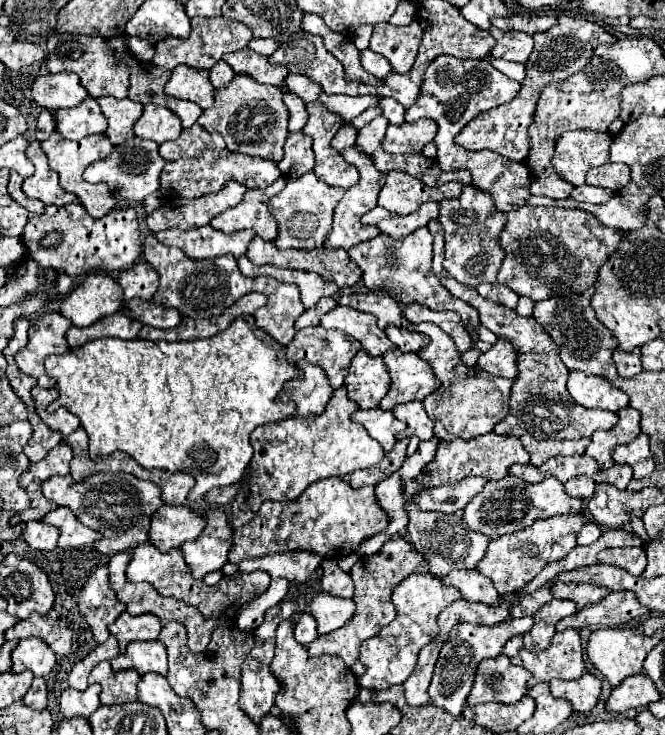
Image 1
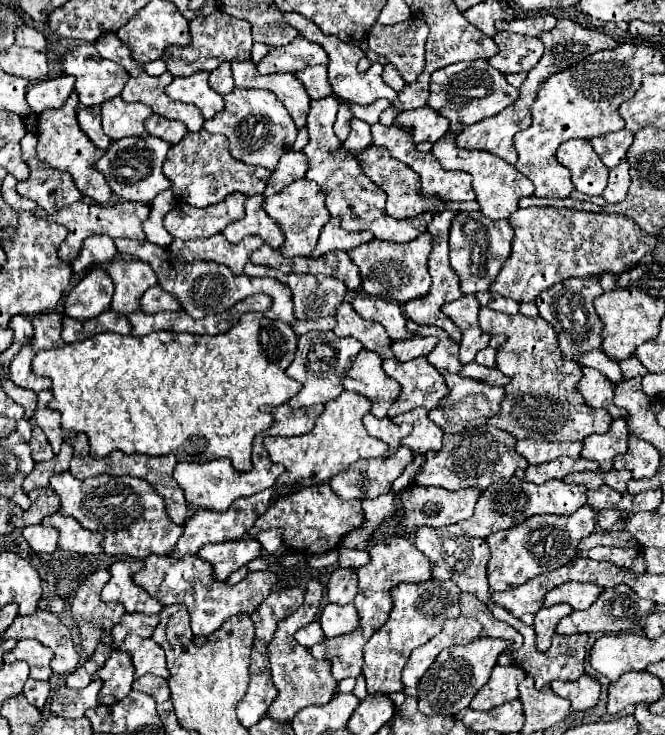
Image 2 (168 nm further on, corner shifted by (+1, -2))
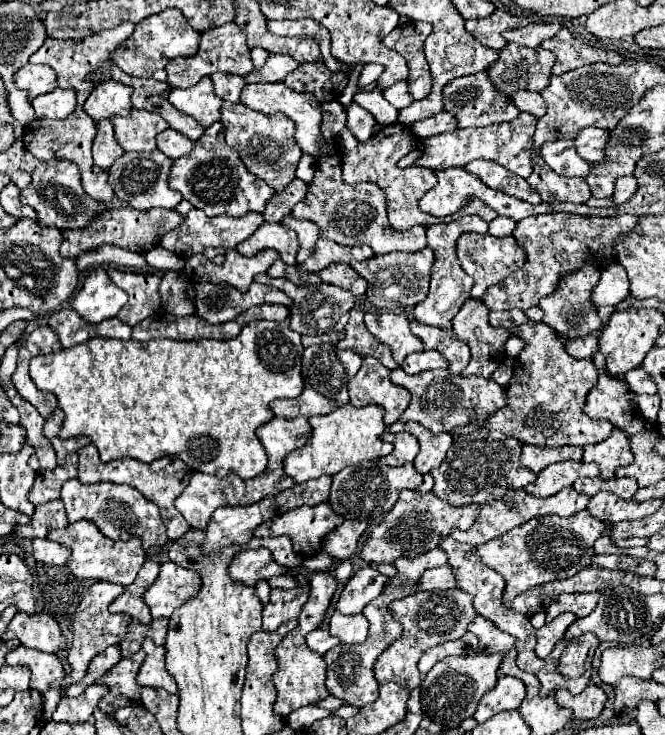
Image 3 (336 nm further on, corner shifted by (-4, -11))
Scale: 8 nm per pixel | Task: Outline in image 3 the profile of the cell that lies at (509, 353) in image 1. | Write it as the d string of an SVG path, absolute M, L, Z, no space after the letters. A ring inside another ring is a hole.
M395 369L391 371L391 381L395 385L403 385L411 393L411 403L399 417L399 421L417 421L433 433L449 433L451 429L469 421L483 423L491 413L505 407L507 401L505 387L497 385L495 381L485 377L451 375L447 369L429 369L415 375L407 375L403 369ZM469 409L475 409L477 417L469 419Z

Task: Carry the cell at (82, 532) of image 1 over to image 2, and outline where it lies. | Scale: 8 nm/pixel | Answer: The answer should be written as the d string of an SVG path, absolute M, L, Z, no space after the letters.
M52 514L42 520L44 526L52 526L60 532L58 550L66 550L70 554L82 554L82 556L98 556L102 554L102 540L104 536L98 532L90 532L80 526L72 516Z

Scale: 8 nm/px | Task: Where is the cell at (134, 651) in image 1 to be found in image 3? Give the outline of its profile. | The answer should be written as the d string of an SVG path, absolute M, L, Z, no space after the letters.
M145 639L141 649L147 653L147 657L139 669L137 683L141 687L163 687L169 693L177 693L177 683L165 669L165 647L155 645L151 639Z

